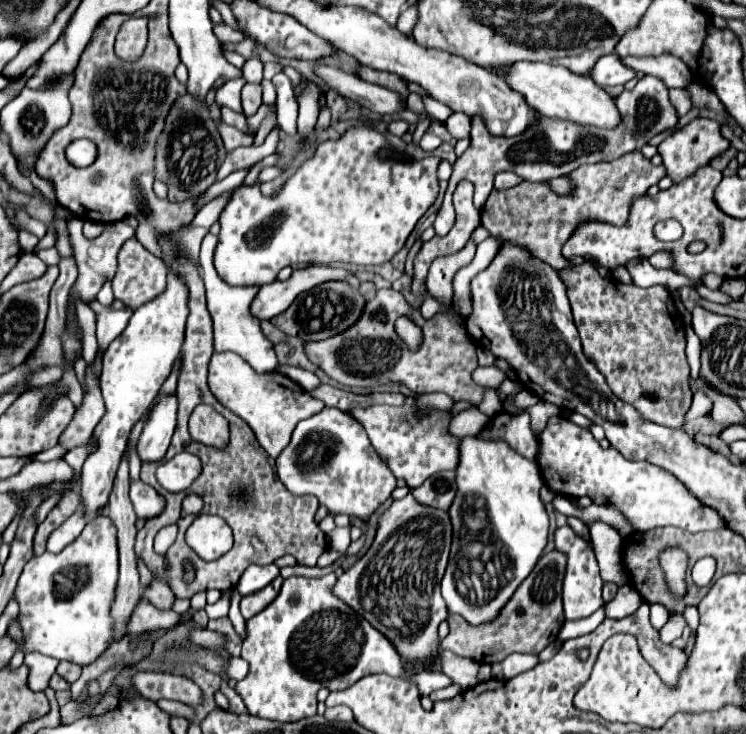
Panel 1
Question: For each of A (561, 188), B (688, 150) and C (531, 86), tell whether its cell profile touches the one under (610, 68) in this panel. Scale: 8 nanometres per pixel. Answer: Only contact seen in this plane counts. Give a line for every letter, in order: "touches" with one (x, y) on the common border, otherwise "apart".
A: apart
B: apart
C: touches (595, 83)

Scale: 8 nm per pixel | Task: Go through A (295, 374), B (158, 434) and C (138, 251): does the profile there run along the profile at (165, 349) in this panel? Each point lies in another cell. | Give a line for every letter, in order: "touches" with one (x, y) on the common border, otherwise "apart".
A: apart
B: touches (152, 404)
C: touches (157, 295)

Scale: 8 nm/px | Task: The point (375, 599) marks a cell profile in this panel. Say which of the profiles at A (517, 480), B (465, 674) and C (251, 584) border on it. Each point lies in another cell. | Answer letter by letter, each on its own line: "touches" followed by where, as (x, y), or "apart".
A: touches (447, 562)
B: touches (437, 660)
C: apart

